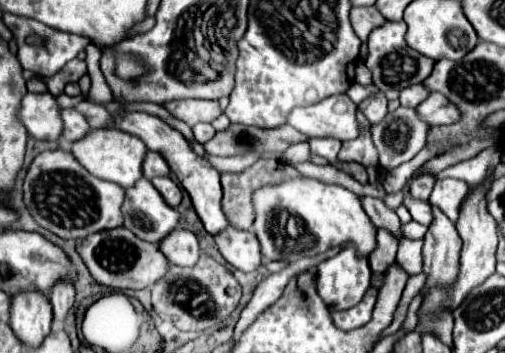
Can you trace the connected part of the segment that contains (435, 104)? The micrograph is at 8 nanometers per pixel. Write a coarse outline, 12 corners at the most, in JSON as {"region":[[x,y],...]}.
{"region":[[438,92],[420,102],[418,116],[428,126],[452,124],[456,106]]}

